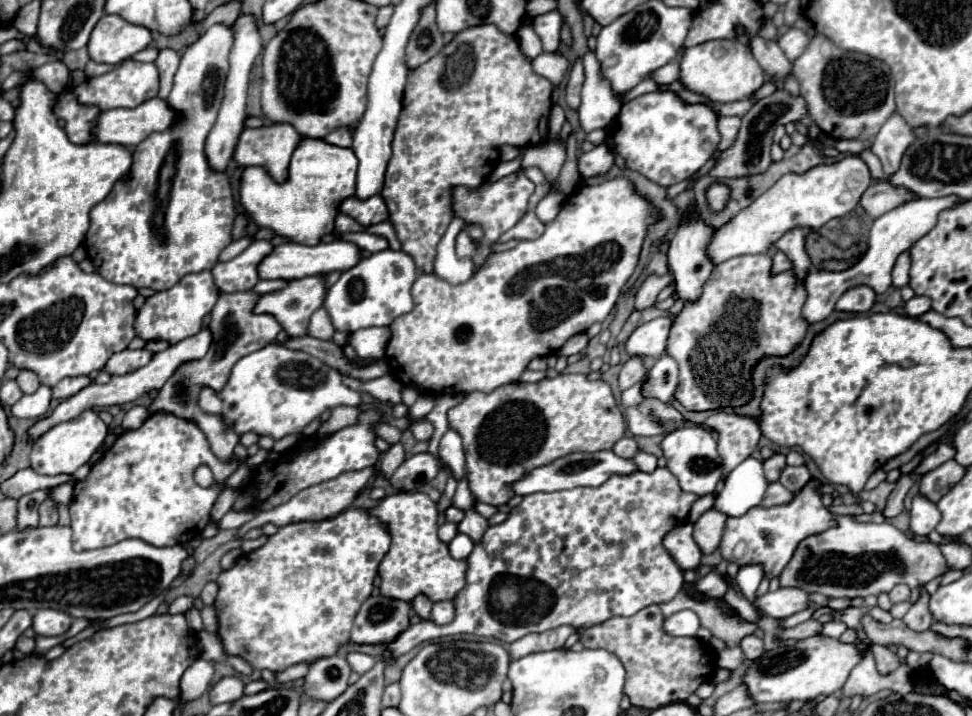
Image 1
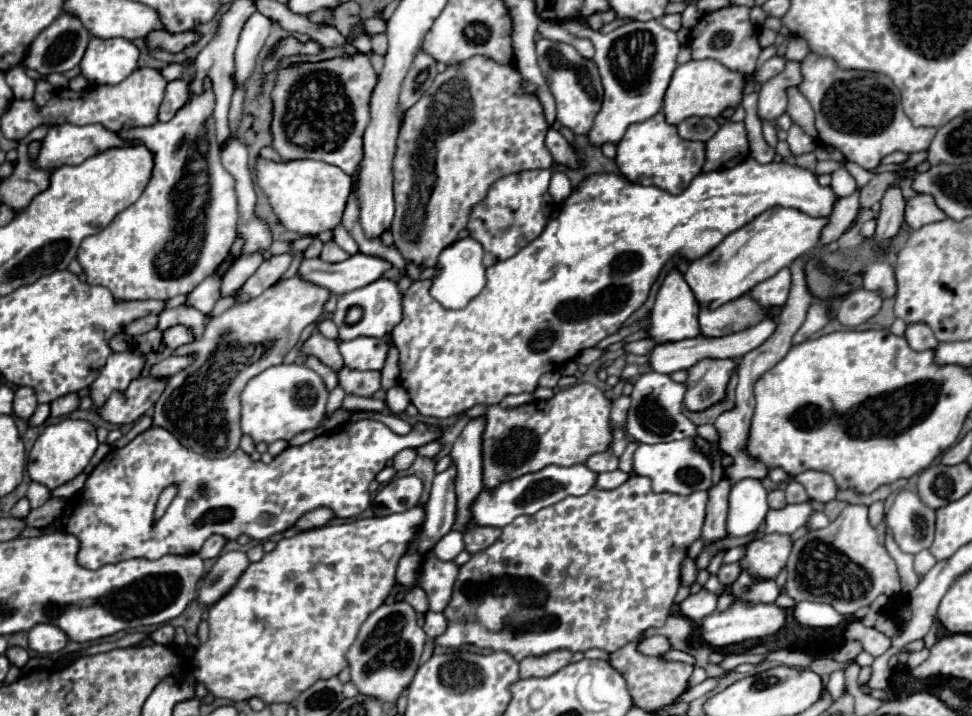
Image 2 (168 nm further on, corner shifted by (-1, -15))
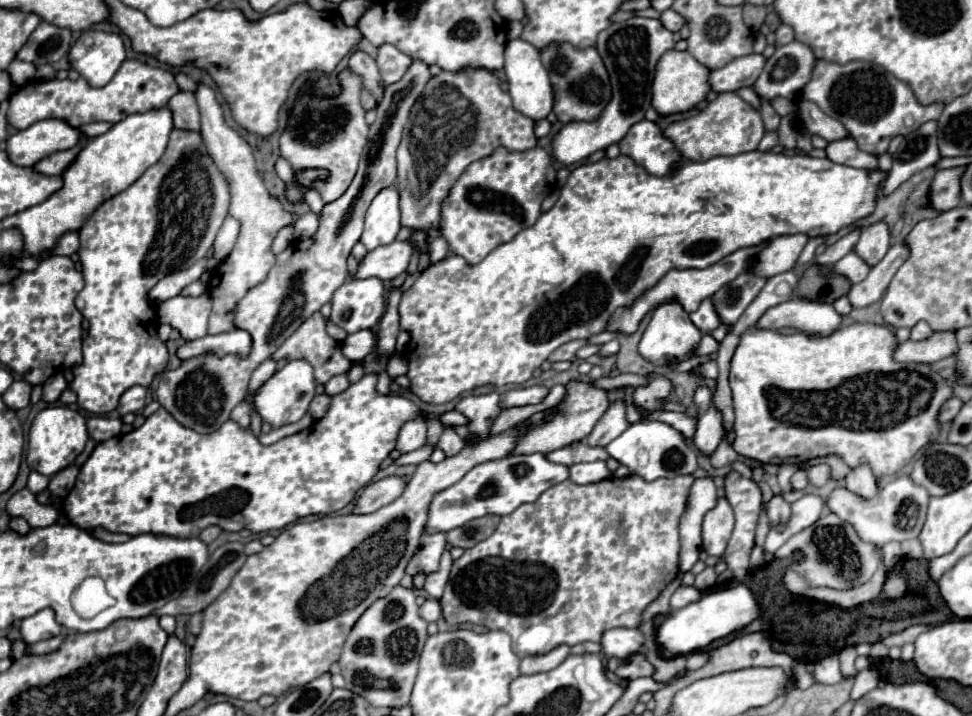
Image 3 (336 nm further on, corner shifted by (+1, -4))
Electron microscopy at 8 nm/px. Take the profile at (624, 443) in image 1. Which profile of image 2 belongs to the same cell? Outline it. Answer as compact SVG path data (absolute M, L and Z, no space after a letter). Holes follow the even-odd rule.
M600 452L598 456L592 456L586 466L594 468L594 472L612 472L618 468L618 456L612 452Z

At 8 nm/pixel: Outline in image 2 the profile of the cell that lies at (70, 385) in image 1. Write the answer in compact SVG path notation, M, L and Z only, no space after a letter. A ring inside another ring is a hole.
M76 392L66 394L66 396L60 396L58 400L54 400L54 402L50 404L52 416L68 416L70 412L78 410L78 406L80 406L80 398L78 398Z

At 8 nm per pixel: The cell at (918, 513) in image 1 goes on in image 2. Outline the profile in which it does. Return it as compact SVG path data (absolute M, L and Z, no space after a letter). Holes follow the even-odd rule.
M902 490L886 514L886 526L894 532L900 550L908 554L918 554L932 546L934 522L936 512L910 490Z

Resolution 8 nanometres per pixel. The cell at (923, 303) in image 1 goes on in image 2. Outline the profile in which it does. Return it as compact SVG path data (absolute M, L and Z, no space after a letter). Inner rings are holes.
M922 322L906 326L906 340L908 340L910 348L914 348L914 350L928 350L928 348L938 346L938 340L934 338L930 326L922 324Z

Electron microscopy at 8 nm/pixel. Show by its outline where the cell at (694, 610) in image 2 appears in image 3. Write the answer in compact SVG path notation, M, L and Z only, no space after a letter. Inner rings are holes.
M678 587L676 593L674 593L672 599L670 599L670 605L672 605L674 609L680 609L680 607L684 607L684 605L690 605L692 601L698 601L700 597L702 597L702 593L700 593L696 587Z

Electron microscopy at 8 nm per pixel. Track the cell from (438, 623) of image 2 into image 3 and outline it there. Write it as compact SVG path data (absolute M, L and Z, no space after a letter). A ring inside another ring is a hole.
M426 599L426 601L422 603L422 607L420 607L420 617L422 617L424 621L428 621L428 623L438 621L440 615L442 615L440 601L436 601L436 599Z

